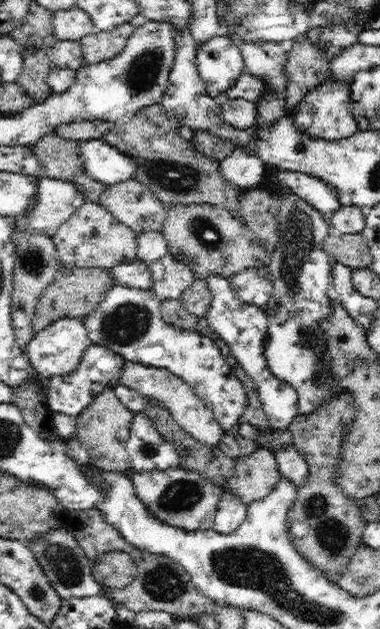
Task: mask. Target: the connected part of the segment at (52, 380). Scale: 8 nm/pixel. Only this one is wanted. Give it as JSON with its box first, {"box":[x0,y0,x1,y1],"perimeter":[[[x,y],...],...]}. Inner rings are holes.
{"box":[45,344,125,417],"perimeter":[[[91,344],[87,351],[85,350],[85,355],[81,356],[81,361],[74,372],[62,376],[53,376],[45,380],[47,387],[47,392],[49,398],[47,399],[47,404],[56,413],[61,412],[70,416],[77,417],[81,411],[87,409],[93,401],[95,395],[91,395],[91,383],[95,381],[95,377],[99,375],[103,383],[107,381],[117,381],[119,375],[121,375],[121,367],[125,359],[114,351],[107,349],[106,347]]]}

